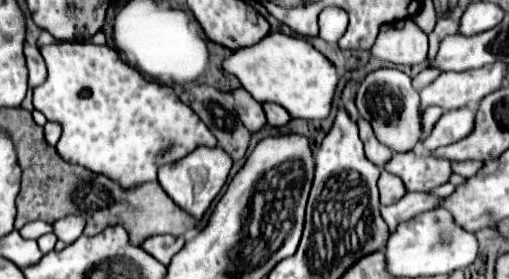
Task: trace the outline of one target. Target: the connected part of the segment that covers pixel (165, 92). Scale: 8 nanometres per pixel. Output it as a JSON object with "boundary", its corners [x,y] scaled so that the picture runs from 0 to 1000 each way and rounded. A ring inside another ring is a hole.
{"boundary":[[[110,151],[83,165],[79,194],[94,237],[94,280],[86,301],[67,315],[67,387],[79,394],[98,437],[122,452],[122,487],[110,538],[122,566],[130,566],[130,581],[169,595],[169,609],[185,609],[189,624],[208,624],[208,638],[232,652],[232,667],[263,681],[263,667],[279,667],[279,652],[303,652],[306,609],[318,588],[354,573],[389,523],[424,523],[420,480],[381,409],[381,394],[373,394],[373,380],[354,366],[338,308],[287,287],[271,251],[240,222],[228,179],[189,165],[181,151]],[[161,323],[177,323],[177,344],[165,351]],[[326,523],[334,523],[334,545],[318,566],[314,538]]]}

